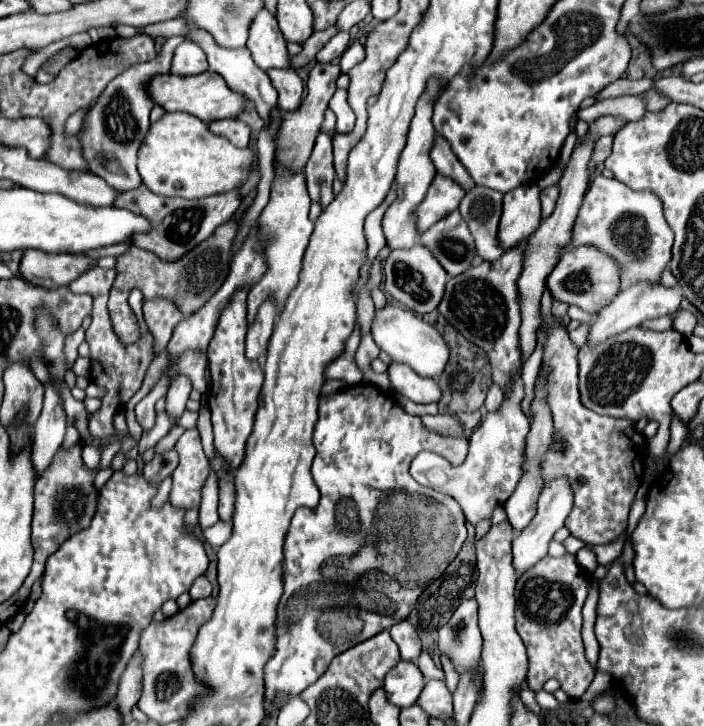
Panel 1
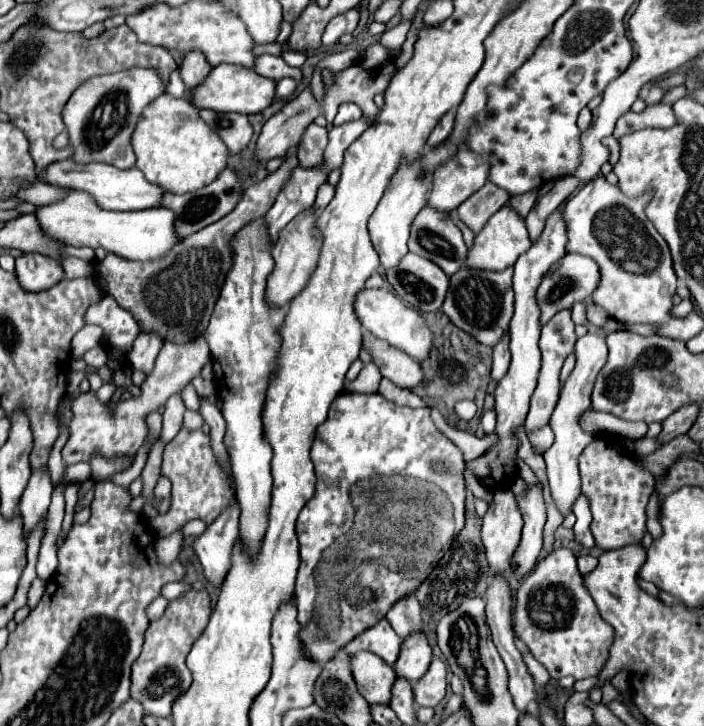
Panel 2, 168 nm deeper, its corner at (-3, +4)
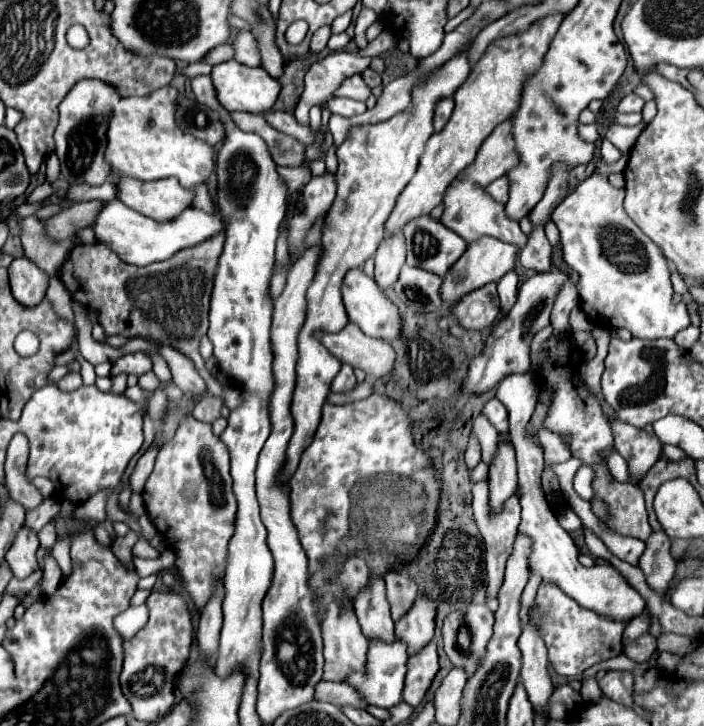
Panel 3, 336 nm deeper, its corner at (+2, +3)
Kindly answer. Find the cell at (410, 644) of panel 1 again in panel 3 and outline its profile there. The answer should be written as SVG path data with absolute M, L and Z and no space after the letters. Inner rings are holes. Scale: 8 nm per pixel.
M397 569L387 571L385 583L387 583L387 599L391 605L391 617L393 621L397 621L403 613L407 613L407 609L411 609L417 597L417 585L411 577L407 577L407 573Z

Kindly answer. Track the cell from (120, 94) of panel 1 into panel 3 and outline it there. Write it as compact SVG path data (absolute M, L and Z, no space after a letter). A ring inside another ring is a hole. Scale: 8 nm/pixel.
M97 79L79 81L59 105L59 125L55 129L55 155L61 163L61 179L71 185L89 183L89 185L103 185L109 177L109 165L105 161L105 147L107 147L107 117L111 115L111 105L117 101L119 95L107 83Z

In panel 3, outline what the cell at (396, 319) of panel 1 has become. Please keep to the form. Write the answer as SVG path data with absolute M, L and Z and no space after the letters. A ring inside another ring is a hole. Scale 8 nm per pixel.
M351 269L341 285L341 295L343 295L343 305L347 309L349 321L359 325L363 333L371 337L383 337L385 341L393 341L393 337L399 335L399 309L385 297L385 293L379 289L379 285L367 277L361 269Z

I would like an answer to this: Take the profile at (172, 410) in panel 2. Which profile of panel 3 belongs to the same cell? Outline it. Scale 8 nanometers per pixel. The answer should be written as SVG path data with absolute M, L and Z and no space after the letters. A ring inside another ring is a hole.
M149 449L147 453L143 453L133 469L133 473L129 475L129 485L131 485L131 491L133 493L141 493L143 491L143 485L153 469L153 463L155 463L155 455L157 455L157 449Z

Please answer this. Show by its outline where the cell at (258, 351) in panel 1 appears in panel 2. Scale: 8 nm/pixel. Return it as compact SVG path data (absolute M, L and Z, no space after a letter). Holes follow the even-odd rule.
M312 208L304 210L296 220L292 220L284 232L280 232L276 246L272 248L272 258L274 258L274 270L268 276L266 284L266 302L270 306L282 308L296 296L304 284L308 284L314 268L316 268L316 240L312 240L312 220L316 220L316 212Z

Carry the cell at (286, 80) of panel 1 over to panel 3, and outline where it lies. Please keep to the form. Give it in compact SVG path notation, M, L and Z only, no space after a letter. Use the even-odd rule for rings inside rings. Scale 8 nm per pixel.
M241 29L235 37L235 41L231 43L235 55L233 59L243 63L243 65L249 65L249 67L257 67L259 65L259 51L257 51L257 45L255 45L255 39L251 37L249 31Z

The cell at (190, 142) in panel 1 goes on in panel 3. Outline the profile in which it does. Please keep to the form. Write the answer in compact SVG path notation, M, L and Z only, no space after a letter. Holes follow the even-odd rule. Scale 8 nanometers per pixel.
M167 85L143 97L121 97L111 107L113 113L107 127L105 159L115 175L135 177L141 181L177 177L183 187L195 187L207 181L215 169L215 151L175 125L177 97L179 91Z

